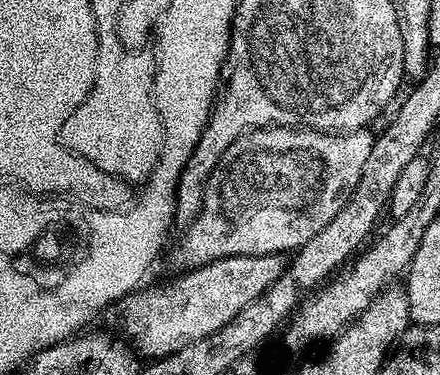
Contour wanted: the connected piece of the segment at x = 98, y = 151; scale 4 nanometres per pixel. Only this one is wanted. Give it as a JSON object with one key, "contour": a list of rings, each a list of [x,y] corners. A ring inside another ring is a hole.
{"contour":[[[103,20],[103,52],[105,42],[115,62],[103,58],[95,96],[83,104],[83,113],[75,112],[75,116],[71,116],[71,124],[63,128],[59,138],[67,136],[63,146],[77,142],[75,155],[84,160],[99,162],[99,168],[105,166],[106,172],[115,170],[115,176],[123,180],[139,182],[150,175],[162,154],[163,126],[152,95],[155,77],[151,75],[151,60],[147,60],[147,52],[127,52],[127,48],[111,36],[111,24],[107,24],[107,20]]]}

